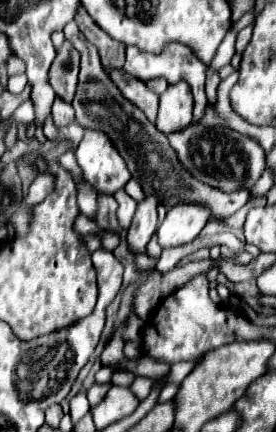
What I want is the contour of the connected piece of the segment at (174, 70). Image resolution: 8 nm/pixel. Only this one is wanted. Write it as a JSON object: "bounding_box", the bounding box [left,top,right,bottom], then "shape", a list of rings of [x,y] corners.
{"bounding_box":[124,41,208,123],"shape":[[[178,41],[166,43],[160,53],[148,53],[148,51],[140,51],[138,47],[126,47],[124,69],[126,69],[126,73],[130,73],[132,77],[138,77],[142,81],[148,81],[148,79],[154,79],[154,77],[164,77],[168,83],[176,83],[176,81],[182,81],[182,79],[188,81],[188,85],[192,87],[192,93],[194,93],[194,103],[196,103],[194,105],[194,121],[192,123],[198,123],[198,119],[202,117],[204,107],[208,103],[206,93],[204,93],[208,65],[202,63],[188,45],[178,43]]]}

